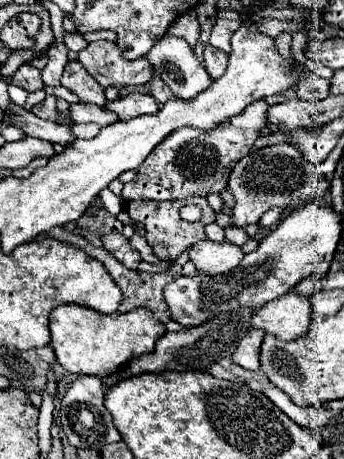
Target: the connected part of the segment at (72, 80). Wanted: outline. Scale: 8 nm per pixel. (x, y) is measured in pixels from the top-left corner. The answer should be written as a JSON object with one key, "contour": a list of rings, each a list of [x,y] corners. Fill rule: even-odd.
{"contour":[[[70,61],[62,73],[62,85],[70,89],[72,93],[78,95],[82,103],[94,103],[94,105],[104,105],[104,89],[84,71],[84,67],[78,61]]]}

